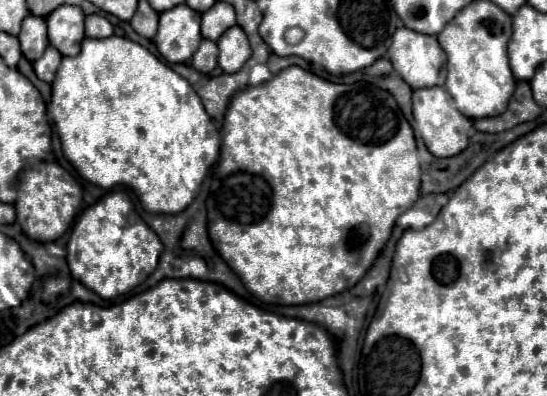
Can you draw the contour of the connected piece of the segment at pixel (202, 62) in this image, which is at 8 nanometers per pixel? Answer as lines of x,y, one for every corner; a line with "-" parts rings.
203,39
201,45
199,45
199,49
197,49
195,55
193,55
191,65
193,65
197,71
205,73
205,75
211,73
211,71
217,67
217,43

